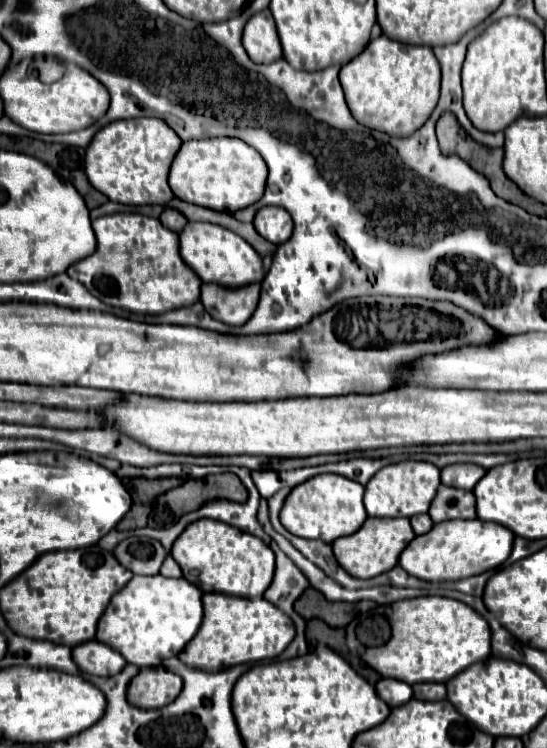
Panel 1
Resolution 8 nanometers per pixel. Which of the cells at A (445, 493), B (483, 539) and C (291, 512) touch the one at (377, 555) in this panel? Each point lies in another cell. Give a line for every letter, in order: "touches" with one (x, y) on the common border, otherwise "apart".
A: apart
B: touches (404, 548)
C: touches (351, 533)

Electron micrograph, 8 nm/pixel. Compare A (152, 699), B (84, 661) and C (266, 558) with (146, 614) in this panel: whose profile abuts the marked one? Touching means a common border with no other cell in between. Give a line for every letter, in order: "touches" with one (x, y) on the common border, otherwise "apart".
A: touches (149, 666)
B: touches (112, 649)
C: touches (193, 583)

